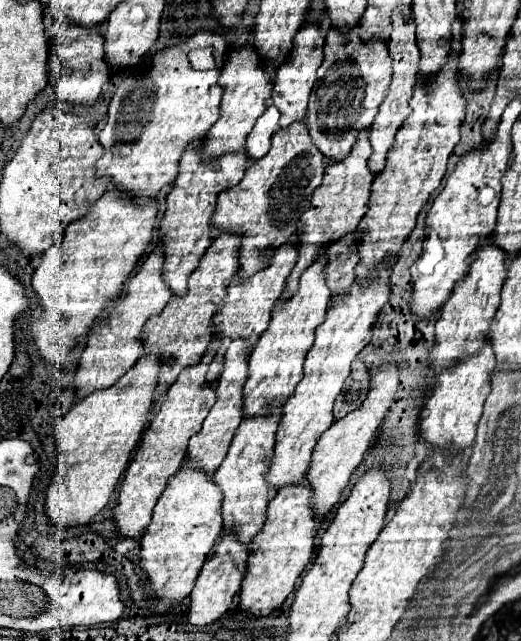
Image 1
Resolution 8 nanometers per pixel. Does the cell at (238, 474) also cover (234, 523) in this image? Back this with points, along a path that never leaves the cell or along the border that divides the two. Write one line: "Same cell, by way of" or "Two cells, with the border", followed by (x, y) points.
Same cell, by way of (235, 506), (237, 521)

